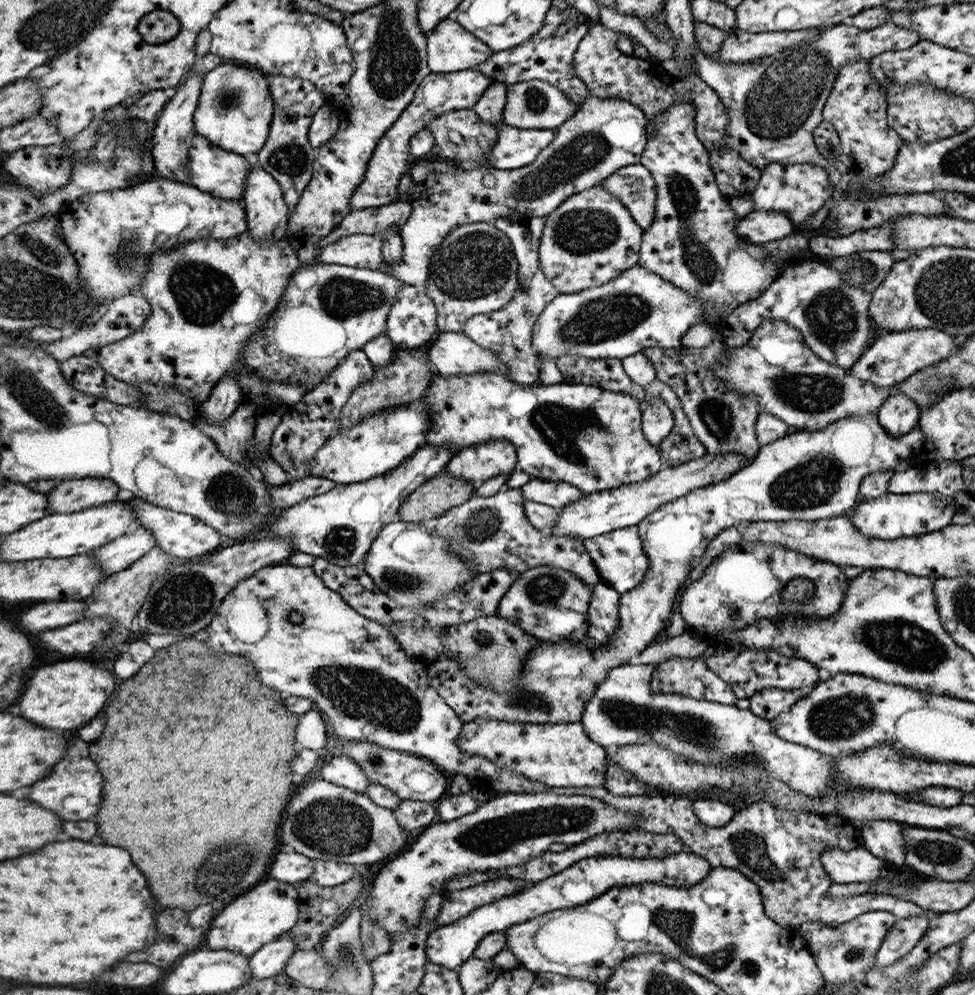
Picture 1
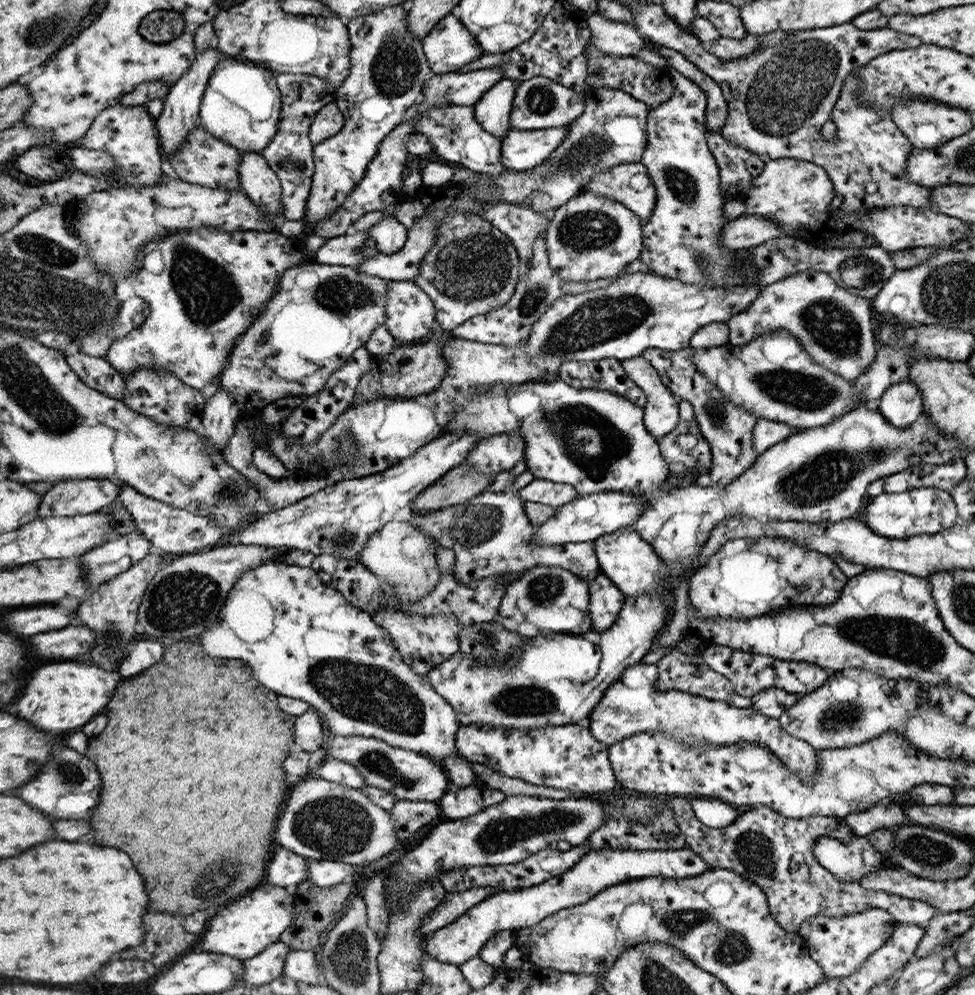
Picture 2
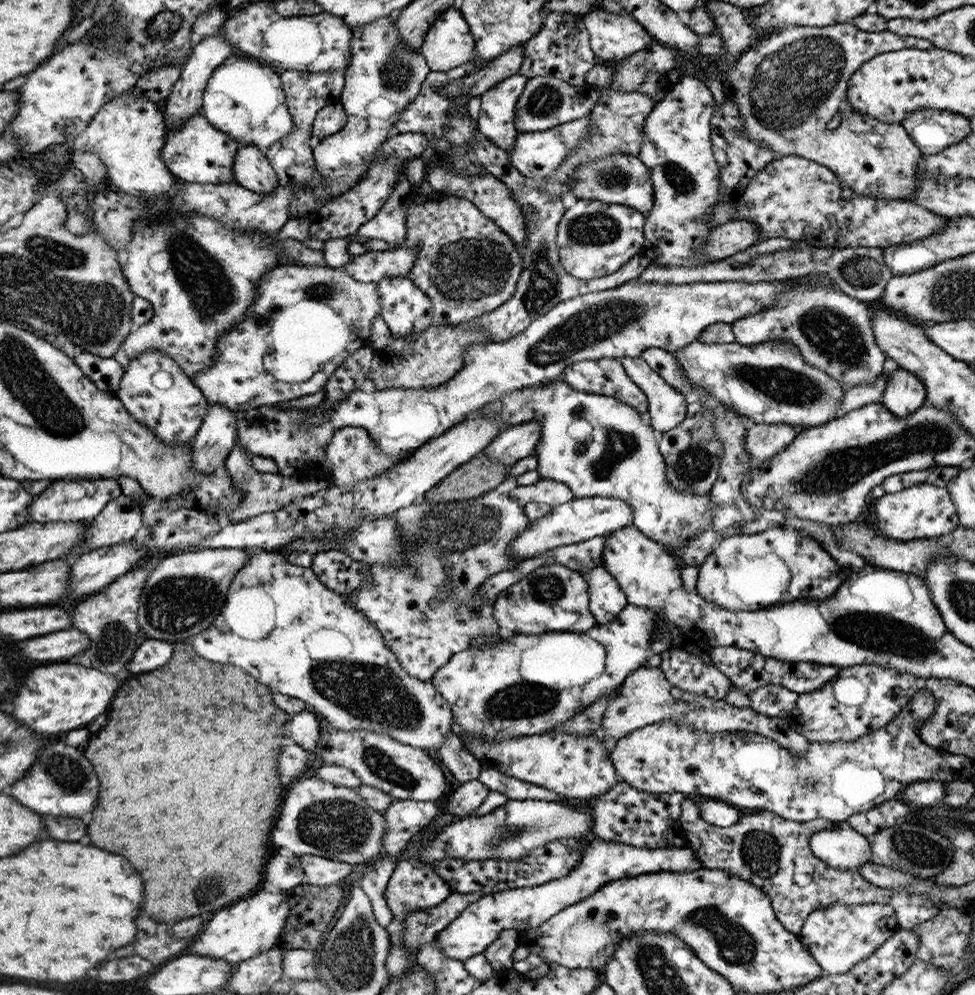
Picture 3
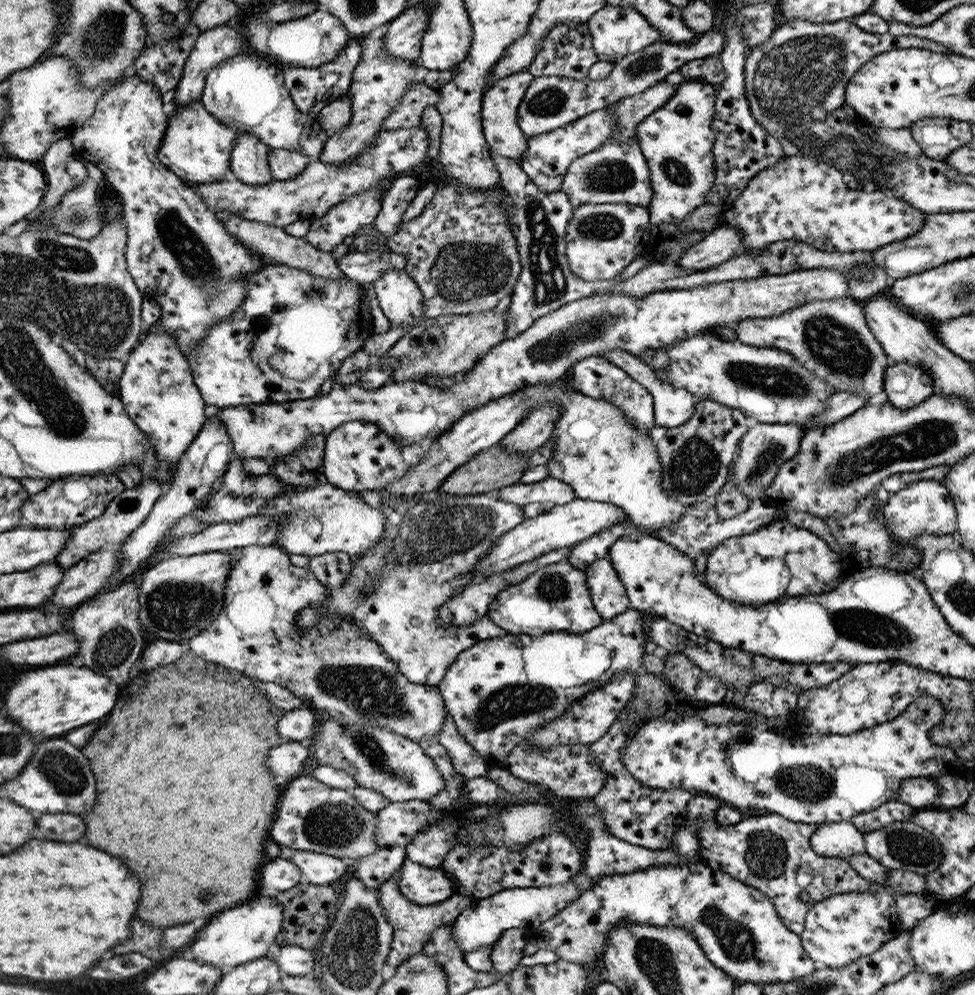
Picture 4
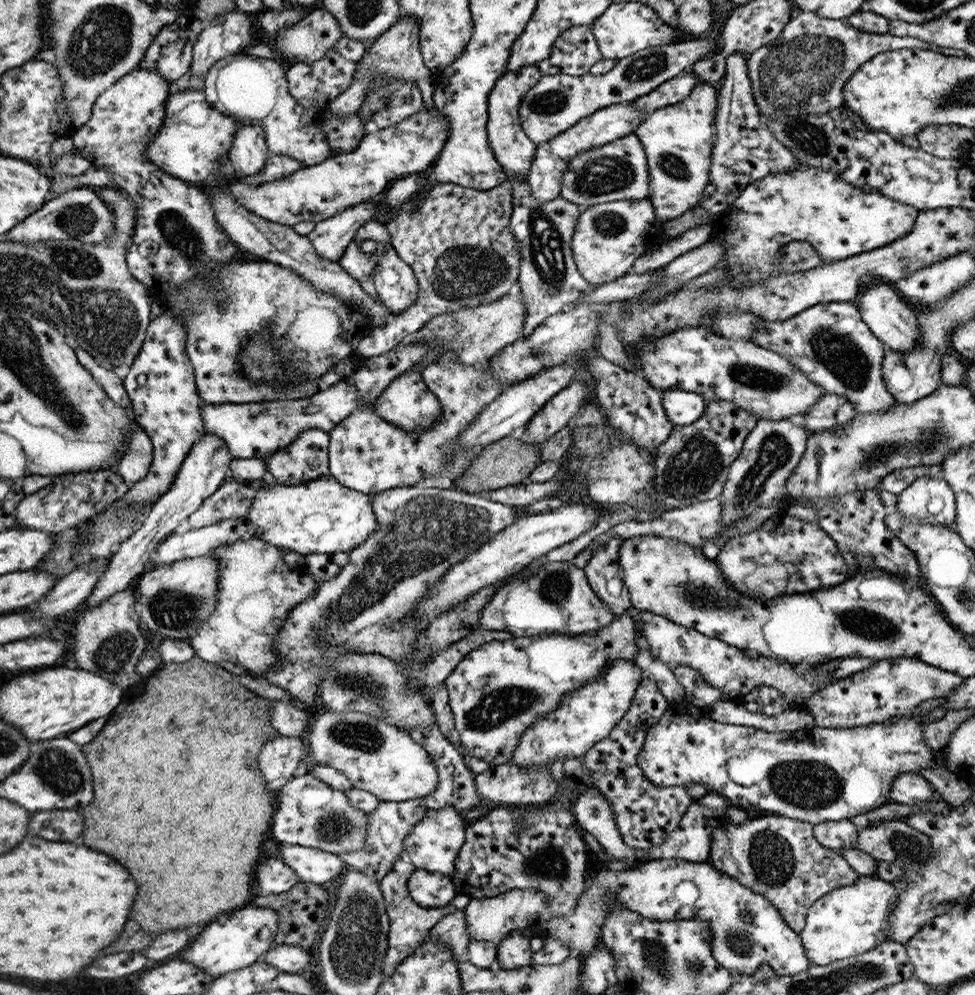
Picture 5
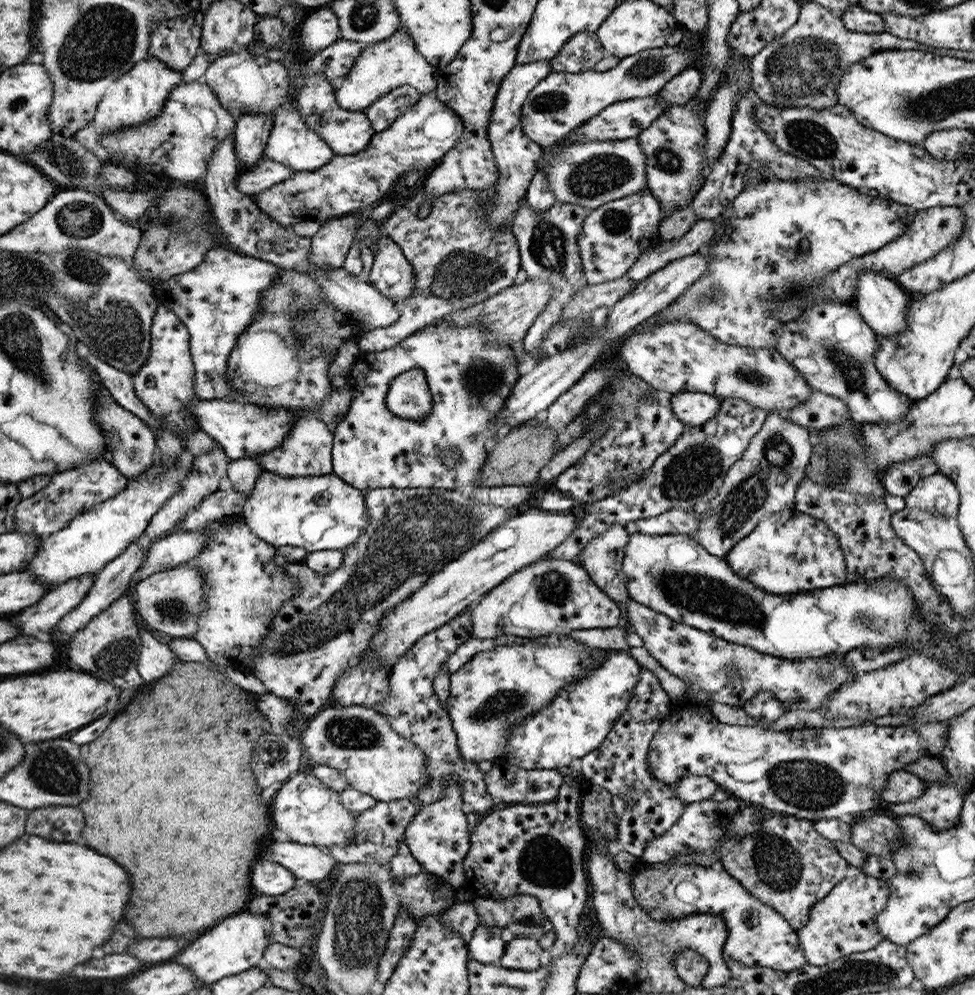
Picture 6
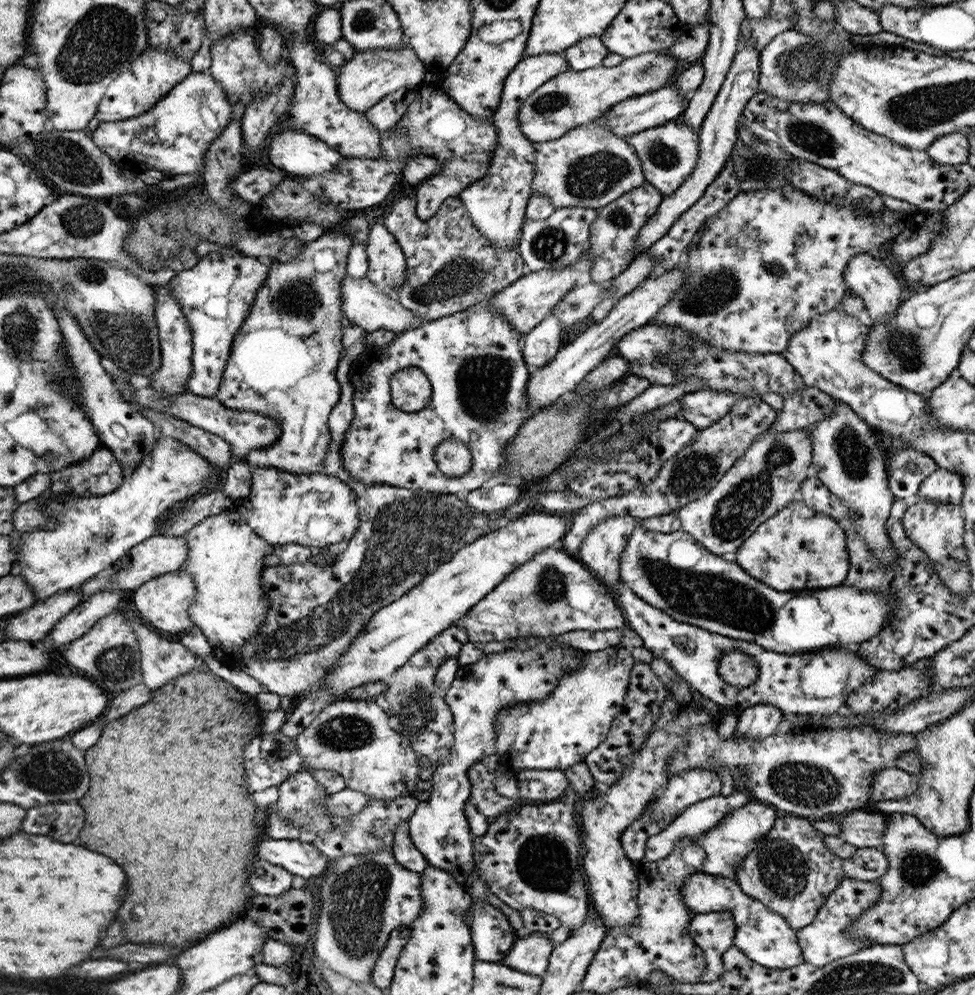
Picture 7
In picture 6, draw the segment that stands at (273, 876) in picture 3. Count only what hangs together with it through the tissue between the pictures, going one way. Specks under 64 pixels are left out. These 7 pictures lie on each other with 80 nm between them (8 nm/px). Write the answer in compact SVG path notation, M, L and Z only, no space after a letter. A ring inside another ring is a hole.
M260 860L256 862L256 870L252 870L252 882L258 896L278 896L294 888L300 881L281 864Z

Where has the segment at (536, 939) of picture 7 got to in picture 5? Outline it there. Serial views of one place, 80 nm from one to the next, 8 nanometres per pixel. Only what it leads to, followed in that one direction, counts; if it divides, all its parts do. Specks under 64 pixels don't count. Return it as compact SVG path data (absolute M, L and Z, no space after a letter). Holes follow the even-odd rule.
M523 930L510 931L498 945L499 968L514 970L528 966L535 953Z

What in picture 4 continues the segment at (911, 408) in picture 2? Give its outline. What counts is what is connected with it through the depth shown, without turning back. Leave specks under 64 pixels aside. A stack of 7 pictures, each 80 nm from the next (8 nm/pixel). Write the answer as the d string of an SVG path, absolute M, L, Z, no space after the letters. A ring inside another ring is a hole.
M891 362L883 378L887 401L900 410L918 406L933 394L932 375L923 366Z

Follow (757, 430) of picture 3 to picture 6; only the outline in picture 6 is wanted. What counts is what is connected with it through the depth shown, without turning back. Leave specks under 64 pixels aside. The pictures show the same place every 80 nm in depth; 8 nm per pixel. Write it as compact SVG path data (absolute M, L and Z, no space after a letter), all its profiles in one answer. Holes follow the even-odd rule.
M779 412L768 414L744 454L728 469L717 495L697 507L700 523L694 539L712 556L724 557L762 519L779 510L793 508L797 486L813 455L813 445L814 432L790 422Z

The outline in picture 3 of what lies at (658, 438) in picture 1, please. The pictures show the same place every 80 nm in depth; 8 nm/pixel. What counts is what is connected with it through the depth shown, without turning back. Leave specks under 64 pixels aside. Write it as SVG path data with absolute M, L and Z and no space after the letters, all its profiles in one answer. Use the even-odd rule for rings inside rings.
M640 356L618 358L626 375L644 392L648 401L647 413L652 428L658 434L672 430L687 417L687 404L682 391L652 370Z

